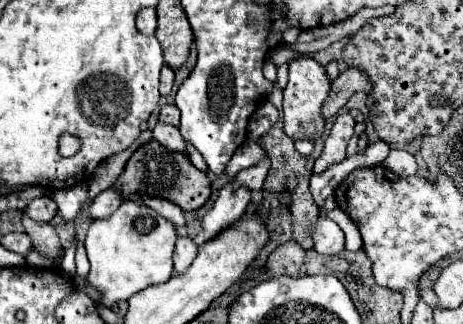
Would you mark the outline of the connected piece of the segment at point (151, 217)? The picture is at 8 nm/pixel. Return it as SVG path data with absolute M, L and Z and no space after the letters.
M122 201L108 219L96 219L86 233L84 245L90 261L86 281L100 293L104 307L118 307L118 303L128 301L134 293L150 285L166 283L172 277L174 243L176 229L172 223L140 201Z

